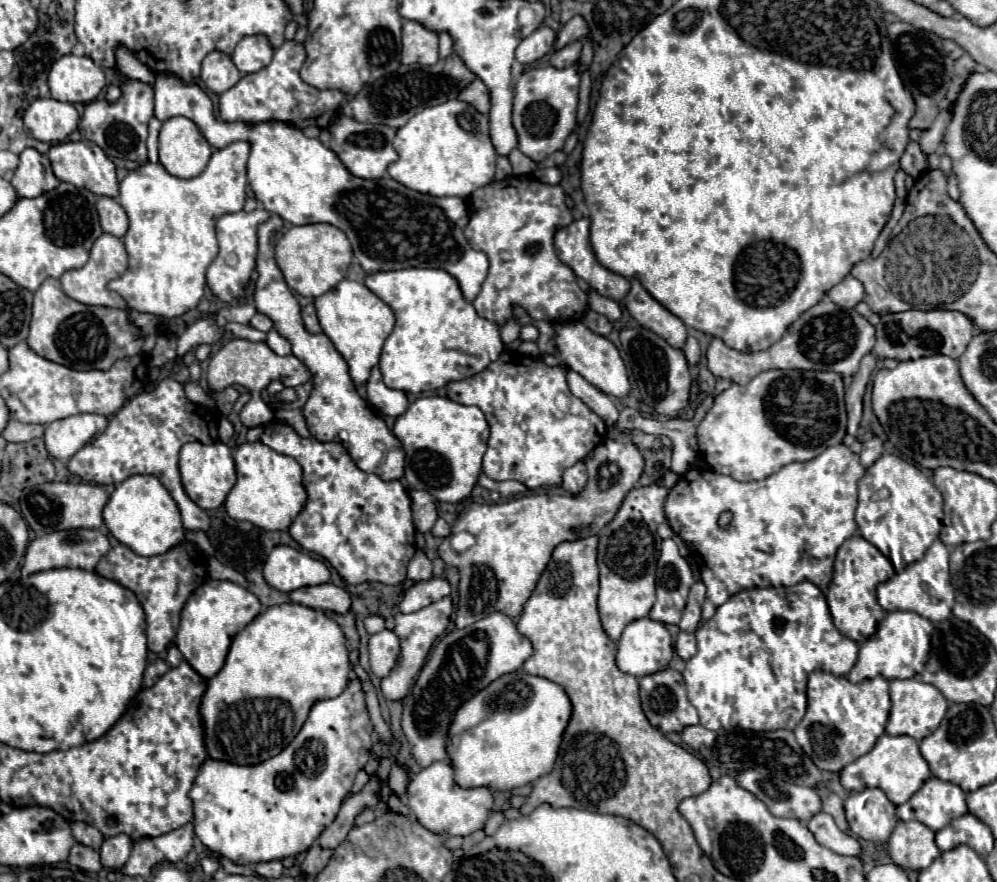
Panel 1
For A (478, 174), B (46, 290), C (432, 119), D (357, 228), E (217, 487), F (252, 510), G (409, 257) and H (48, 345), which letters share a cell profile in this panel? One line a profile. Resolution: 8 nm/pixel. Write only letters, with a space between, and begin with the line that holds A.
A C
B H
D G
E
F

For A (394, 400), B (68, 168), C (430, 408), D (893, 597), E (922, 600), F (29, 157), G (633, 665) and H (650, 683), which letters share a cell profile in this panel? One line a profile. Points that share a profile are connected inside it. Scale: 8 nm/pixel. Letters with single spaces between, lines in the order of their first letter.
A
B
C
D E
F
G
H

